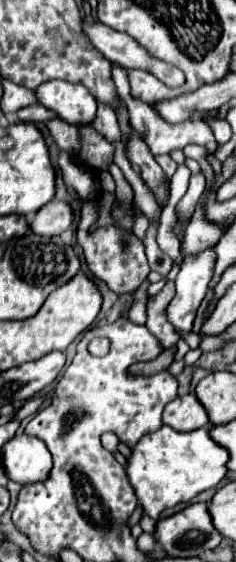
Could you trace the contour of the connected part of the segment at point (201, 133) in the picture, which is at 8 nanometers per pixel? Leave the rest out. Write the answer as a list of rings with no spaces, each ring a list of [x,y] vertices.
[[[114,66],[114,68],[112,68],[112,78],[114,78],[114,82],[116,82],[116,88],[118,88],[120,98],[124,100],[124,104],[126,104],[126,108],[128,108],[132,128],[134,128],[136,132],[140,132],[140,136],[148,142],[148,146],[150,146],[150,150],[152,150],[154,156],[158,156],[158,154],[168,154],[168,152],[172,152],[172,150],[176,150],[176,148],[182,150],[186,144],[204,146],[208,152],[214,152],[214,150],[216,150],[218,144],[216,144],[216,140],[214,140],[214,134],[212,134],[212,130],[210,130],[202,120],[198,120],[198,122],[178,122],[178,124],[170,124],[170,122],[166,122],[166,120],[154,110],[152,104],[146,104],[146,102],[140,102],[140,100],[132,98],[132,94],[130,94],[130,82],[128,82],[128,72],[126,72],[124,68]]]

